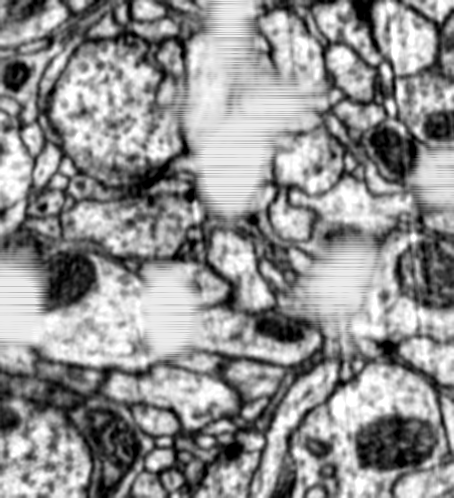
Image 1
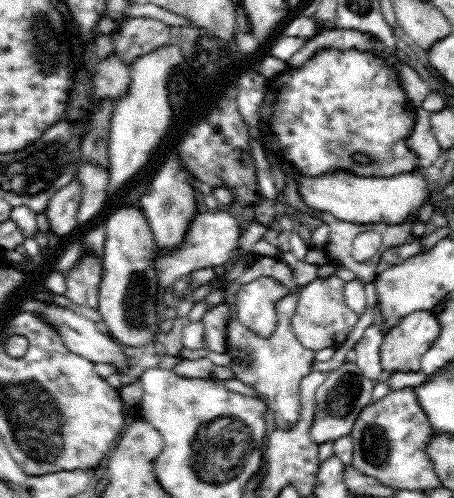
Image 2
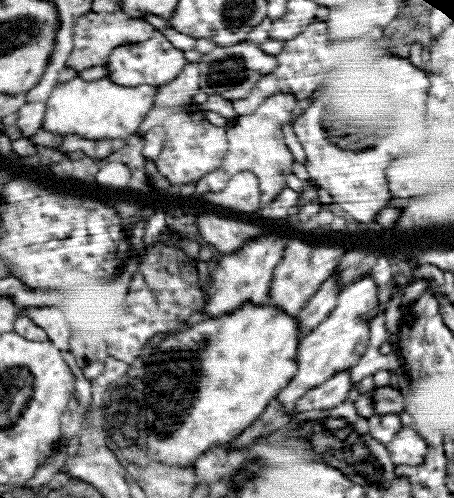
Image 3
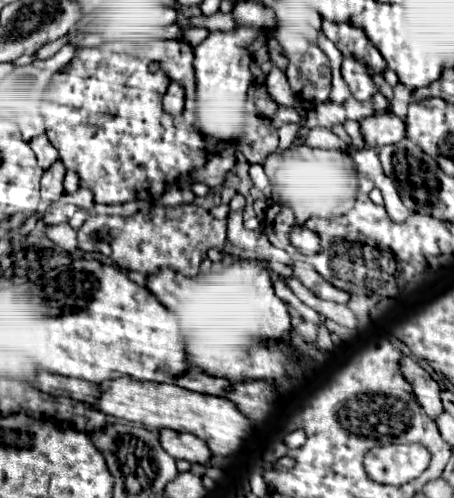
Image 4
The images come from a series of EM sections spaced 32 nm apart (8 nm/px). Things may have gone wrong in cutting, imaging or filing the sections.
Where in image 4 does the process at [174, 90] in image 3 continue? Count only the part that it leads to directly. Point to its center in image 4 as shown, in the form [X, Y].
[378, 132]

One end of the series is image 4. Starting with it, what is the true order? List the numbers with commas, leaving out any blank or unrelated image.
4, 1, 2, 3

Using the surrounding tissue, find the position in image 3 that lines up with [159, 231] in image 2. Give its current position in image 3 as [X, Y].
[266, 270]

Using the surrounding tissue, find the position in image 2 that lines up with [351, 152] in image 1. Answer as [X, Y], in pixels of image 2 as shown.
[334, 354]

